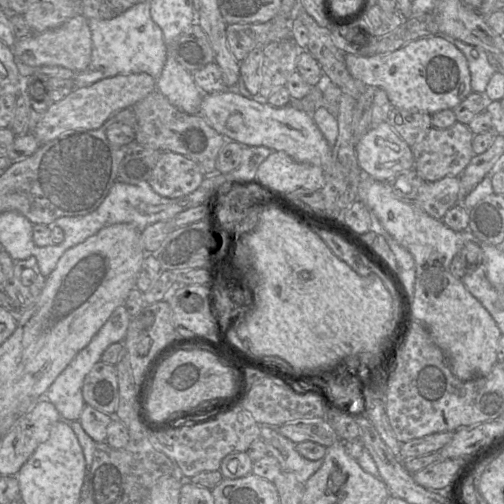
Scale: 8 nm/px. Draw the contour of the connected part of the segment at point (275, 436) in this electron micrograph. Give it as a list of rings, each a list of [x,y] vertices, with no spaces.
[[[259,425],[260,438],[265,443],[269,455],[275,457],[282,468],[295,474],[303,484],[322,466],[323,459],[311,461],[301,456],[296,444],[278,432],[278,427]]]

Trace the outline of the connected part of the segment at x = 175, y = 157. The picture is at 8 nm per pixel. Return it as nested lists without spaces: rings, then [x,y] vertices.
[[[162,152],[148,183],[162,197],[180,198],[199,188],[205,175],[199,165],[184,155]]]

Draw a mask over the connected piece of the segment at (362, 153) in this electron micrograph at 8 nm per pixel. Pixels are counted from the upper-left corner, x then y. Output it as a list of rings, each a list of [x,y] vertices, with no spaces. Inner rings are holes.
[[[387,121],[371,126],[357,139],[355,152],[363,173],[380,182],[414,168],[412,147]]]

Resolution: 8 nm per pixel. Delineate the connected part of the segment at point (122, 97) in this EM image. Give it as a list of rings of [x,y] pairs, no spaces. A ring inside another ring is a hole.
[[[147,73],[116,75],[86,87],[75,88],[61,101],[52,103],[30,133],[43,145],[68,131],[99,129],[114,113],[133,107],[154,90],[156,90],[156,79]]]

